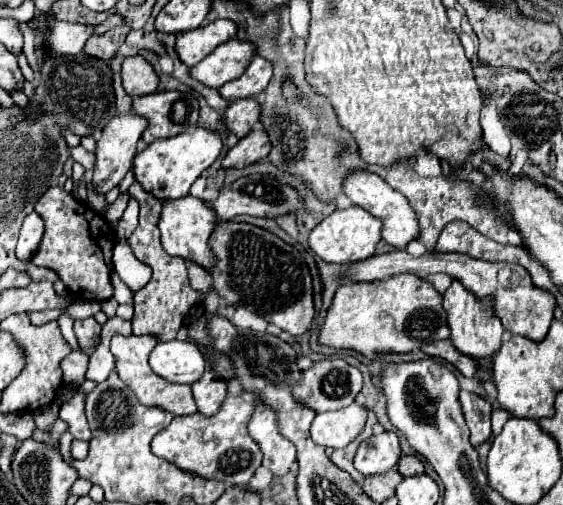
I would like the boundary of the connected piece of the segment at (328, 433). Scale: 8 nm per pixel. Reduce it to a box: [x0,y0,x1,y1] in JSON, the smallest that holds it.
[310,402,366,448]

